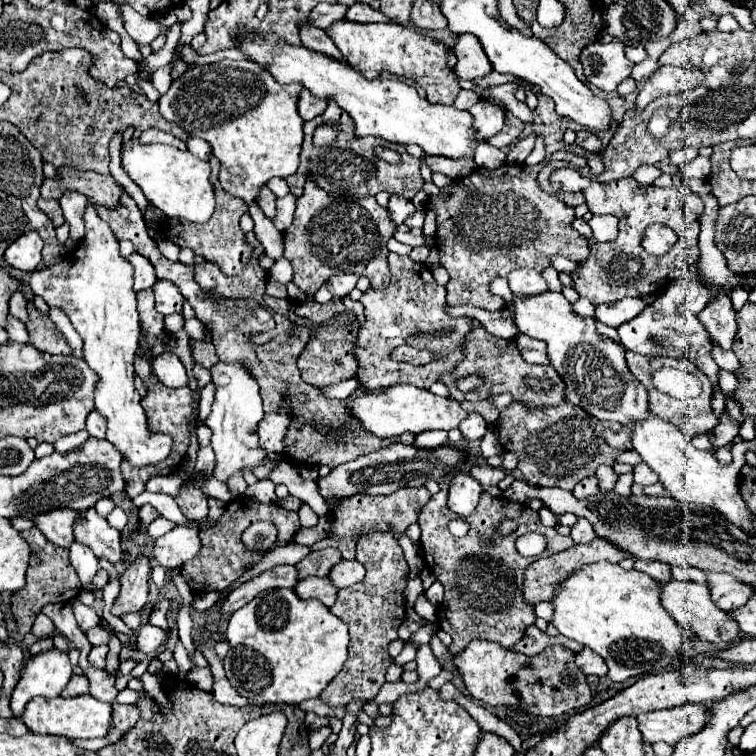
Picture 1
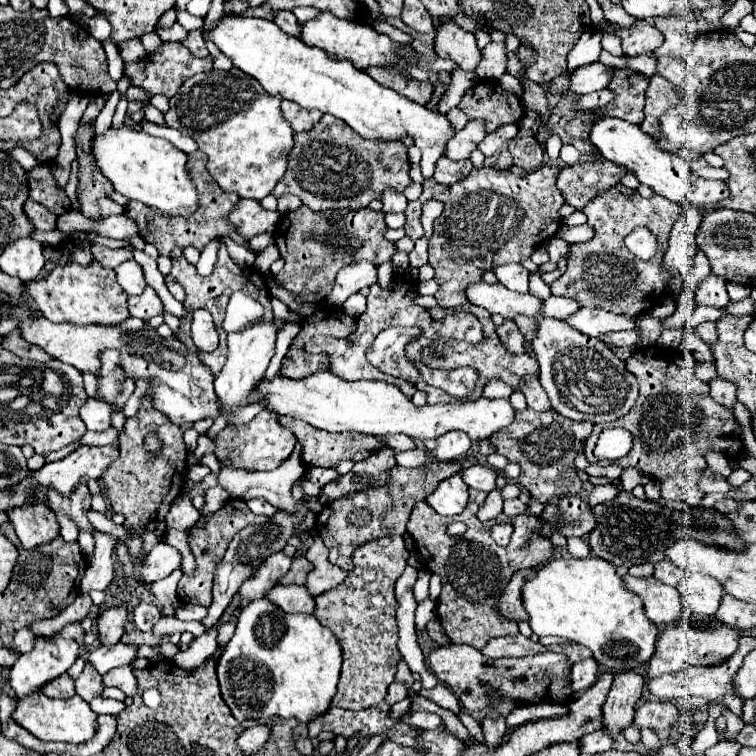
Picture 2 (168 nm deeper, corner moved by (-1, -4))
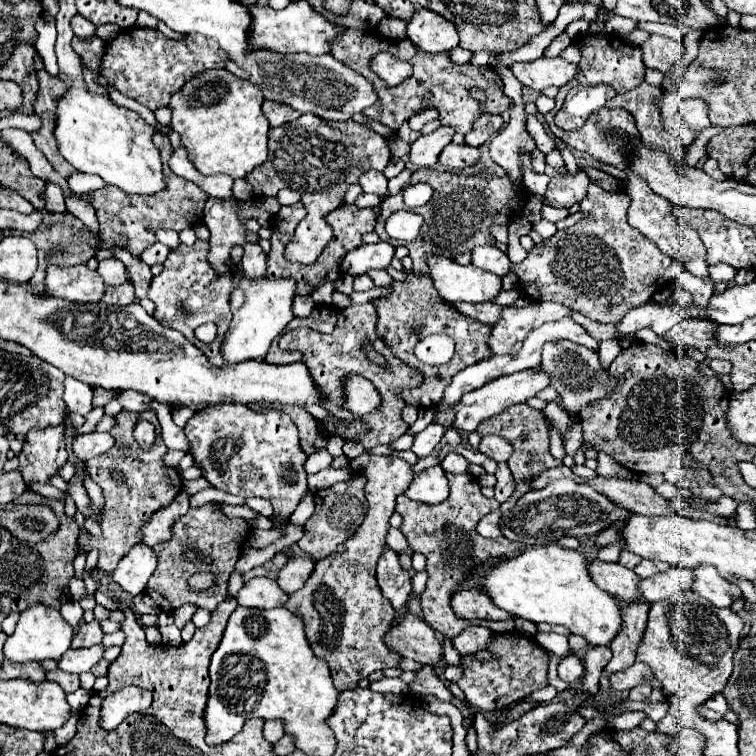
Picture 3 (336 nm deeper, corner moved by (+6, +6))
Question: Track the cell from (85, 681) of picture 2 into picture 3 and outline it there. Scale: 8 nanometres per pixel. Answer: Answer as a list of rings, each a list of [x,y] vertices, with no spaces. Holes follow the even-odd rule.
[[[52,670],[52,672],[48,672],[46,676],[48,676],[48,680],[60,684],[60,688],[62,688],[66,694],[70,694],[70,692],[74,692],[74,690],[80,688],[80,678],[78,678],[76,674],[66,674],[66,672],[60,672],[60,670]]]

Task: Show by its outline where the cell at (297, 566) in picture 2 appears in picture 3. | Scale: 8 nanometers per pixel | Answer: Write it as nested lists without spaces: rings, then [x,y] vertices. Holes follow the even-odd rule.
[[[276,554],[276,556],[274,556],[270,562],[266,562],[266,564],[258,566],[258,568],[248,570],[248,572],[244,574],[244,580],[248,582],[248,580],[252,580],[252,578],[256,578],[256,576],[276,578],[276,576],[278,576],[278,572],[280,572],[280,568],[282,568],[286,562],[288,562],[288,556],[286,556],[286,554]]]

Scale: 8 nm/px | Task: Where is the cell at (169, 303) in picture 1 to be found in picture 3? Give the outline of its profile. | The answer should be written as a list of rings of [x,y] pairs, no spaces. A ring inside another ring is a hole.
[[[124,282],[120,286],[106,286],[102,302],[116,304],[116,306],[128,306],[134,302],[134,286],[130,282]]]

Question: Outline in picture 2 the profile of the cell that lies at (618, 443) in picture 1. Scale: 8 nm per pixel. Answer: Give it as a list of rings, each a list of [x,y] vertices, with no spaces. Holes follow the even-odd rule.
[[[659,346],[639,348],[633,352],[629,360],[625,360],[627,370],[637,376],[639,382],[639,398],[637,404],[629,410],[627,416],[609,422],[609,424],[595,424],[593,434],[585,442],[585,456],[591,464],[599,464],[599,460],[593,454],[595,442],[599,434],[605,428],[621,426],[627,428],[633,434],[633,448],[625,458],[615,460],[615,464],[627,468],[627,466],[639,466],[645,470],[653,480],[665,478],[667,474],[675,474],[675,470],[705,470],[705,452],[709,450],[721,450],[727,456],[733,456],[741,452],[741,440],[739,440],[739,424],[735,416],[717,404],[709,396],[709,384],[703,384],[693,376],[693,370],[679,368],[677,364],[665,360],[657,350],[663,350]]]

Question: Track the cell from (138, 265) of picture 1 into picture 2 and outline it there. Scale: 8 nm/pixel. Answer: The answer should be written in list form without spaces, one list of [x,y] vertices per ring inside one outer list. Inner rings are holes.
[[[127,260],[121,266],[115,268],[117,276],[119,276],[119,284],[121,288],[129,294],[129,296],[137,296],[145,290],[147,282],[143,276],[143,268],[135,262],[135,260]]]

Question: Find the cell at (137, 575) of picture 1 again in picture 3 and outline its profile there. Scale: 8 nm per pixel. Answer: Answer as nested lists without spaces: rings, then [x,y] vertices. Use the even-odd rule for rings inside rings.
[[[98,620],[90,624],[80,624],[76,636],[72,638],[72,648],[90,648],[94,644],[100,644],[104,638],[104,632],[98,624]]]

